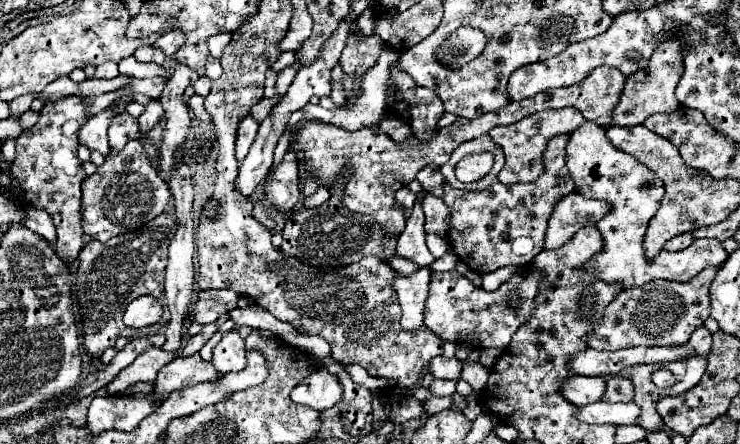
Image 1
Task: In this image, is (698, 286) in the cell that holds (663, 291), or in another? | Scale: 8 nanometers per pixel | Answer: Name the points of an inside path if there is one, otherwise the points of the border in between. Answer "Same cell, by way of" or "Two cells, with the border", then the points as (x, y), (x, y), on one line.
Same cell, by way of (681, 289)

